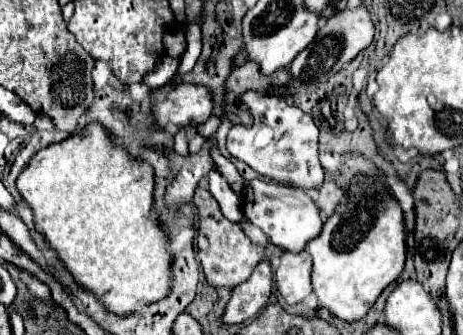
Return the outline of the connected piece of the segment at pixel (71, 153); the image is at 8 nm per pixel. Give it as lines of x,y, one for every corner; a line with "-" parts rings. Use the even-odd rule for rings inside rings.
90,123
80,135
38,151
18,175
16,189
34,211
36,231
44,235
76,283
90,291
106,311
126,317
166,295
172,271
166,235
162,227
150,219
154,201
152,167
114,147
100,123

